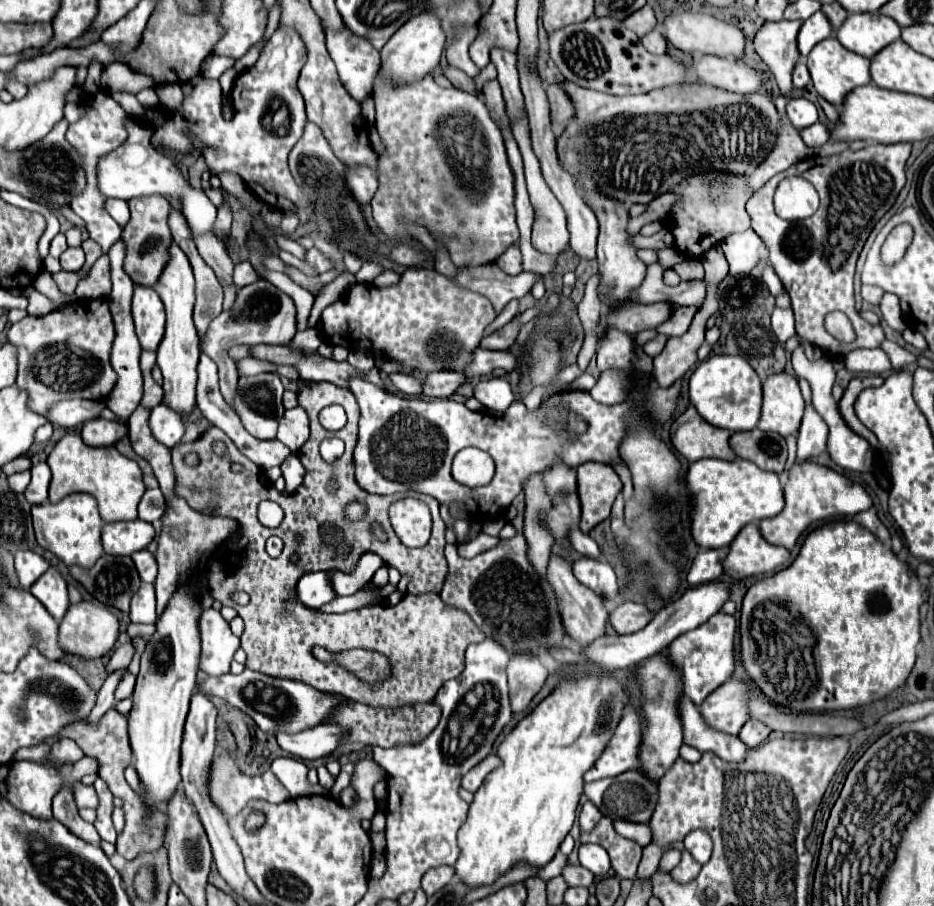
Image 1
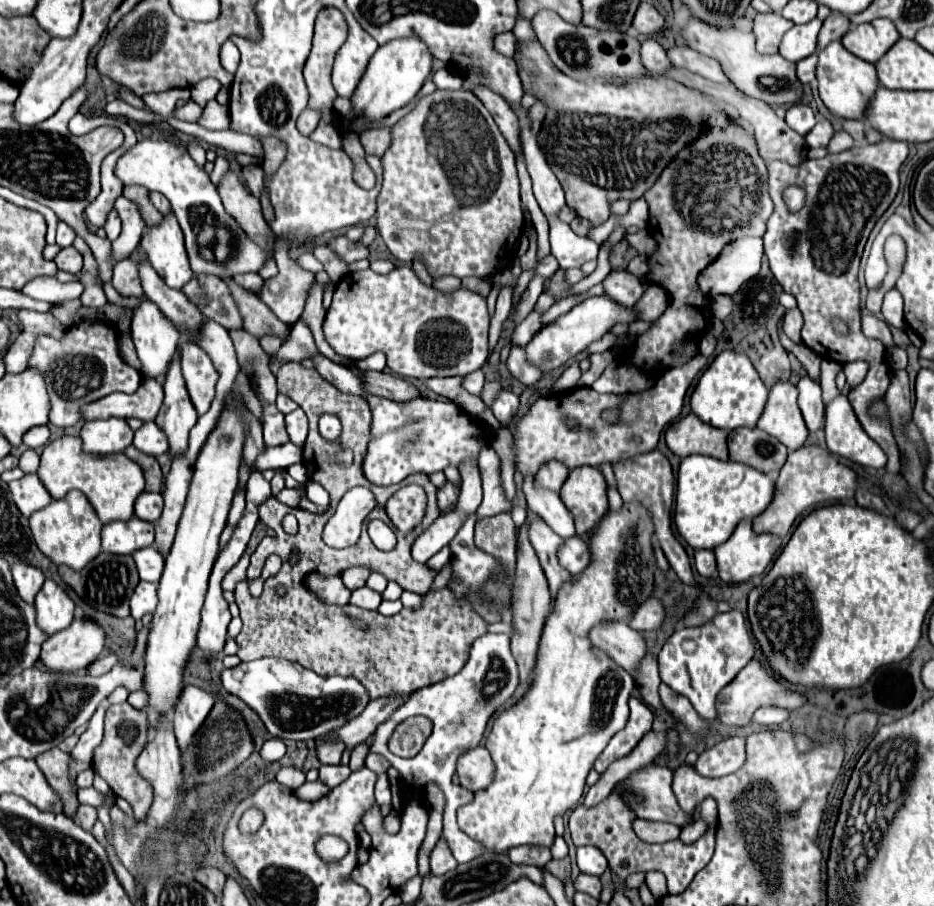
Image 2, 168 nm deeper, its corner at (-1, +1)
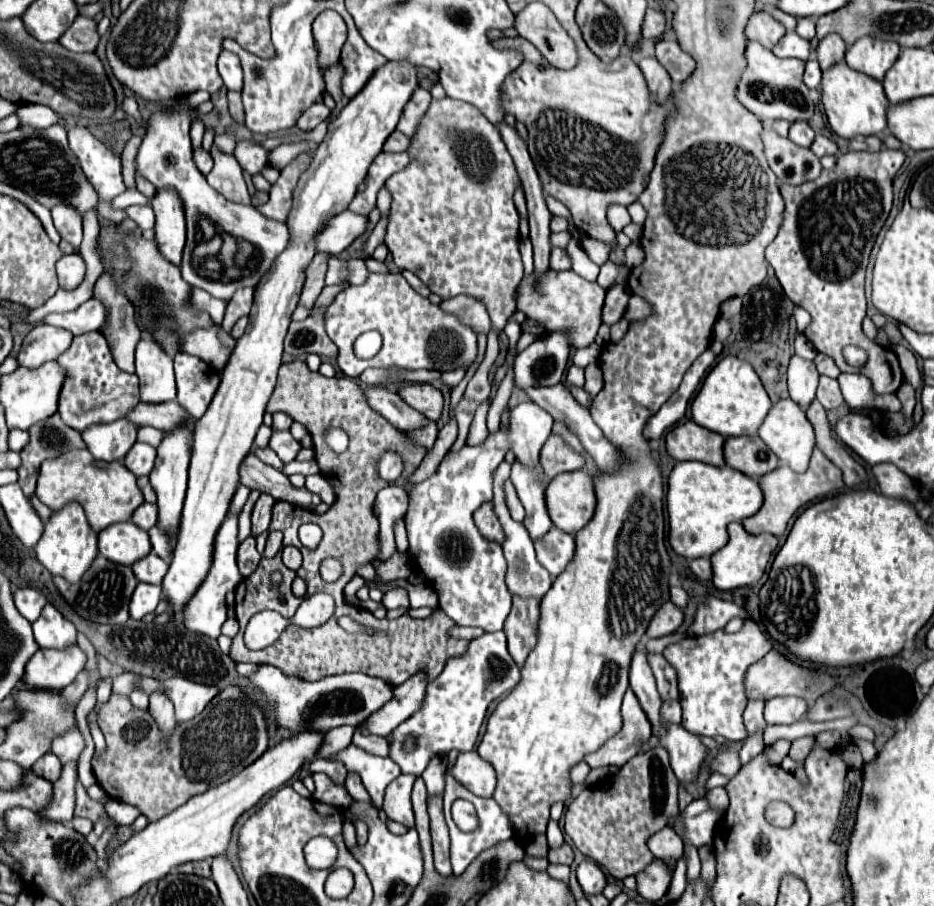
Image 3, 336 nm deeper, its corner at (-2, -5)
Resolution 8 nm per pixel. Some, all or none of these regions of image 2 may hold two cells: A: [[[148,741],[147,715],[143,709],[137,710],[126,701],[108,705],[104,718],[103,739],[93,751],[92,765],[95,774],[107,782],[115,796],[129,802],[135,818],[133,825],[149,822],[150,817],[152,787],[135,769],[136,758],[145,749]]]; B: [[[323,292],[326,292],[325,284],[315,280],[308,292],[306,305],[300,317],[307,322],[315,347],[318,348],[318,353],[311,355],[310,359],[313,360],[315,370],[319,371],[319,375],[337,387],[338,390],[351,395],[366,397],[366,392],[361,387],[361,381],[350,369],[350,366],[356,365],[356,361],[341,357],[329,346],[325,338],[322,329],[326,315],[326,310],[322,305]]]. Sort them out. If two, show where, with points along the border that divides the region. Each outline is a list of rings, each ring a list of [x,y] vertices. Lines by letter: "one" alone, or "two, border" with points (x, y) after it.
A: one
B: two, border (318, 353), (320, 352), (329, 359), (349, 367)

